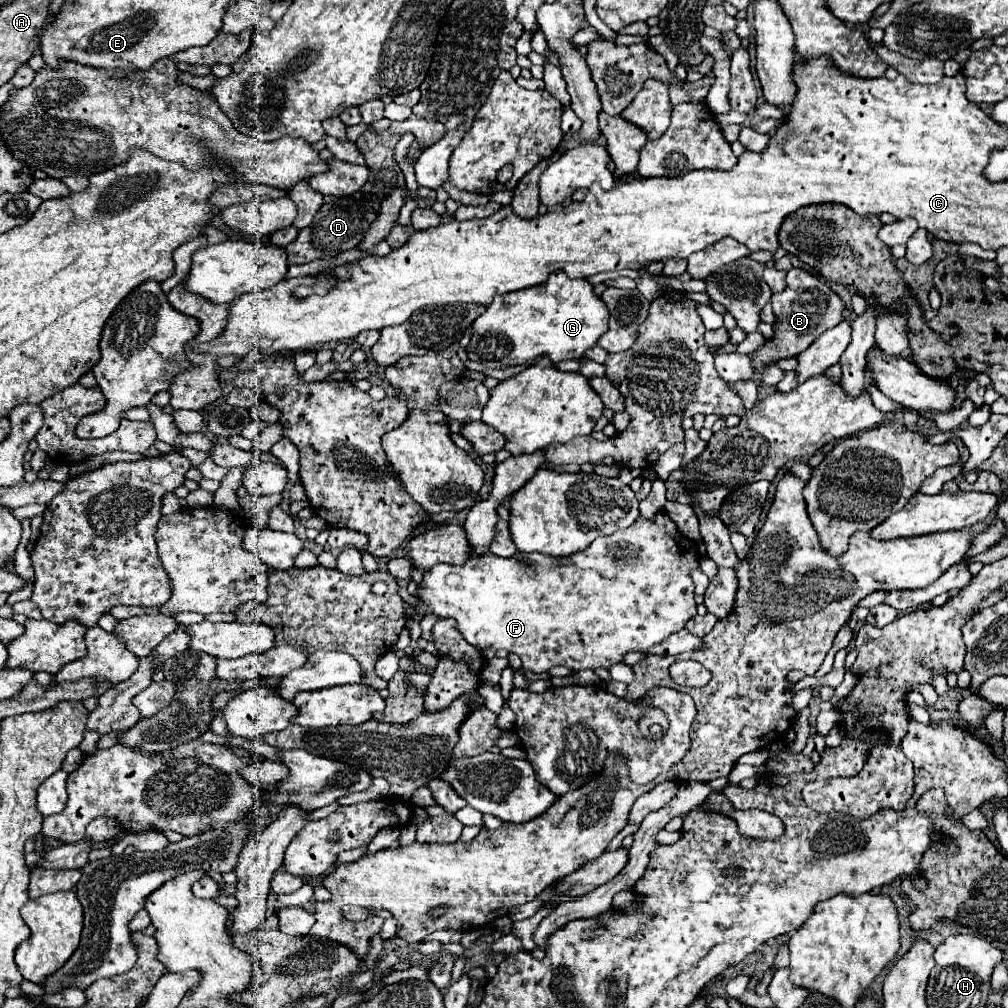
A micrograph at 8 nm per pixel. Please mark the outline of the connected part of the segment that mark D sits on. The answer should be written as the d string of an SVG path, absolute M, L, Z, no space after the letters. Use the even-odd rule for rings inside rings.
M412 116L412 118L402 120L402 122L392 122L392 126L382 130L382 132L366 130L356 140L356 146L362 152L362 156L364 156L364 160L366 160L366 164L370 168L370 180L366 182L366 186L360 192L356 192L352 196L336 198L334 202L326 202L316 212L316 218L314 218L312 226L306 226L304 230L300 230L298 238L292 244L286 246L288 264L308 264L308 262L318 260L318 258L332 258L334 254L356 248L362 242L366 230L378 218L378 208L380 208L382 200L392 190L398 188L398 180L402 182L402 170L394 160L394 146L406 132L412 132L416 136L416 142L422 148L428 148L428 146L432 146L434 142L438 142L444 136L446 128L444 128L444 124L440 124L436 120L424 120L424 118Z

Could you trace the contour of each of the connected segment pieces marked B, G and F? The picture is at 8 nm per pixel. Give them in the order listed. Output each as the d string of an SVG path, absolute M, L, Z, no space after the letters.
M792 268L786 278L786 290L780 294L772 296L772 306L776 314L776 324L774 324L774 338L768 340L764 346L760 346L752 358L754 358L754 368L762 364L770 364L780 358L796 356L802 350L806 350L824 330L836 326L836 322L842 320L842 312L846 310L846 304L842 298L834 292L824 294L824 282L818 280L818 276L810 274L804 268Z
M560 270L560 274L552 274L544 286L532 286L532 290L518 290L494 298L488 310L472 324L468 356L486 368L524 364L544 352L552 362L580 358L586 350L598 346L600 336L608 330L608 318L608 306L594 294L594 284L584 278L568 278Z
M658 512L654 518L644 518L638 516L638 520L624 528L624 530L616 530L610 536L600 536L592 542L592 546L588 546L588 550L582 550L580 554L574 554L572 558L552 558L552 556L544 556L544 554L514 554L510 558L502 558L496 556L492 552L486 552L478 558L470 558L466 564L462 566L452 566L452 564L436 564L432 570L428 570L424 574L424 582L422 588L416 592L416 596L422 600L416 608L420 612L420 616L426 614L436 614L438 618L454 618L456 620L456 628L462 632L462 636L466 638L468 644L484 650L484 648L504 648L508 652L514 652L522 658L524 670L530 670L534 674L546 672L554 666L566 666L570 670L586 670L586 668L610 668L614 664L620 664L624 660L624 656L628 652L646 652L648 648L656 646L658 642L662 642L664 638L676 634L678 630L682 630L686 626L686 622L690 618L696 616L696 602L694 602L694 582L690 572L700 568L700 554L698 554L698 544L686 536L682 536L682 532L678 530L678 526L670 520L670 516L666 512Z

